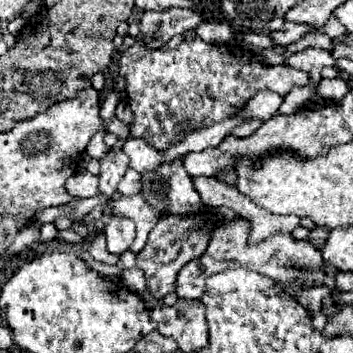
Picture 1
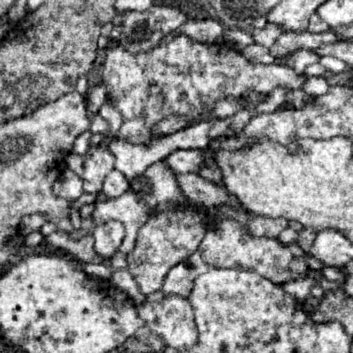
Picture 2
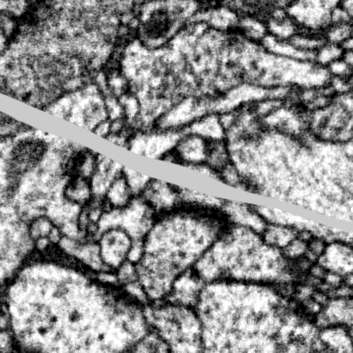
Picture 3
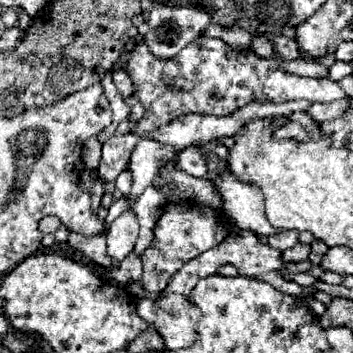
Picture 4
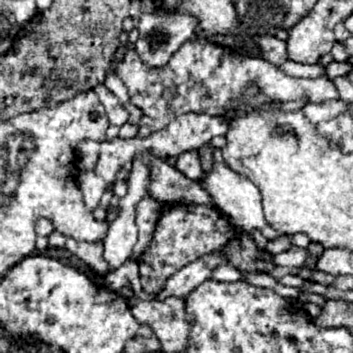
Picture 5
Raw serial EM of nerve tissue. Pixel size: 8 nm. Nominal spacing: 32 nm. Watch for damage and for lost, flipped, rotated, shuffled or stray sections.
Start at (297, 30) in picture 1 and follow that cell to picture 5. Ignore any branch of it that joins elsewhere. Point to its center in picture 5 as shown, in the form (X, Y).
(275, 50)

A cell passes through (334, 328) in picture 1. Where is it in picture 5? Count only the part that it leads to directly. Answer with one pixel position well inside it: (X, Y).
(337, 313)

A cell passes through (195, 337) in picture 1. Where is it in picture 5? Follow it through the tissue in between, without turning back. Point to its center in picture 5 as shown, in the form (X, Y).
(168, 318)

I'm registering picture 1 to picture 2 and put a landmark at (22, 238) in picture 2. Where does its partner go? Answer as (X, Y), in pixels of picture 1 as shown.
(35, 234)

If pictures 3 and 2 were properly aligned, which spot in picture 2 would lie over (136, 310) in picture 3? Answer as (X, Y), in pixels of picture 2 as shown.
(126, 307)

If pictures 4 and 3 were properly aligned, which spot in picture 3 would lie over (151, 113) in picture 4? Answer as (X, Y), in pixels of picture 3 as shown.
(147, 105)

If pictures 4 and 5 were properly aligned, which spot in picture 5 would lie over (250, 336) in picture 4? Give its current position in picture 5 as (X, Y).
(249, 340)

